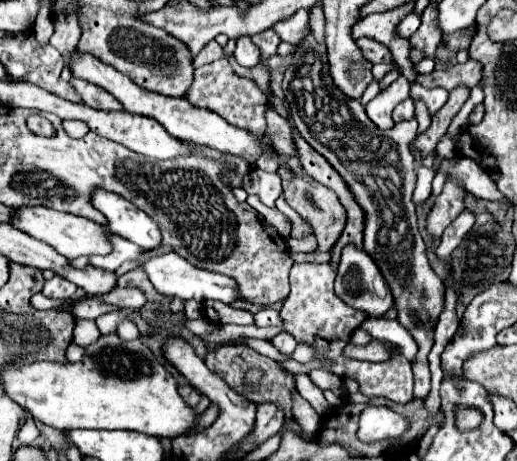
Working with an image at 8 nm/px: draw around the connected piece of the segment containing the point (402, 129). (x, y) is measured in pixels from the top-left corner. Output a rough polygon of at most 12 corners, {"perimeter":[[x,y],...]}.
{"perimeter":[[309,33],[285,71],[299,135],[365,211],[363,247],[419,345],[415,397],[445,285],[411,201],[417,119],[373,127]]}

